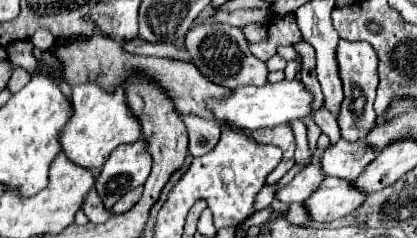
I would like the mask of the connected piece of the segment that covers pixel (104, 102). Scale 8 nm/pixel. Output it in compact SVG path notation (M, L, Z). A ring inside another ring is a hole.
M85 82L73 88L71 98L71 118L59 134L61 152L77 166L87 168L91 172L99 172L109 154L121 144L133 144L141 138L141 126L129 118L129 110L125 110L125 92L117 88L113 94L99 90L95 82Z

